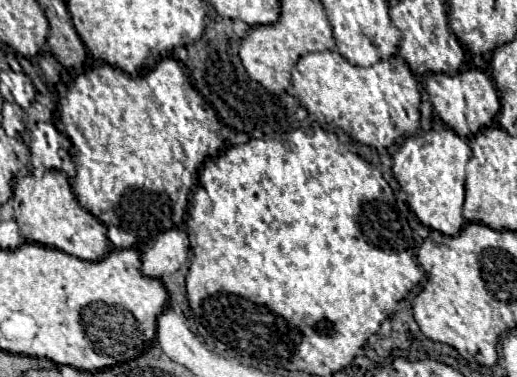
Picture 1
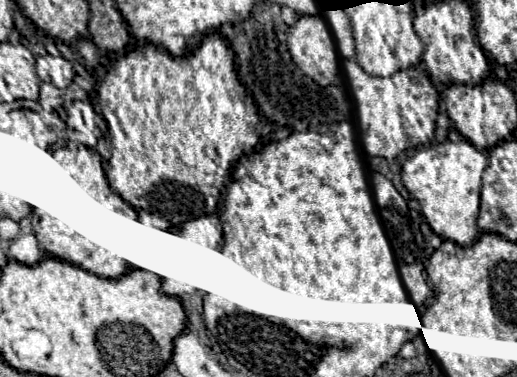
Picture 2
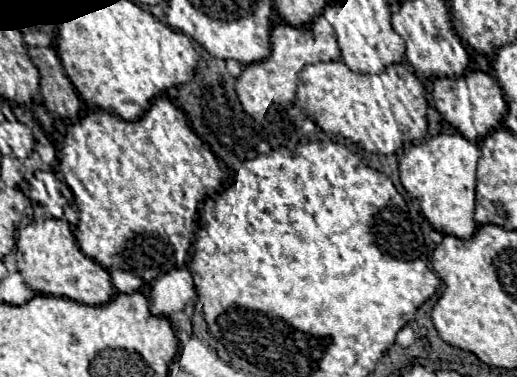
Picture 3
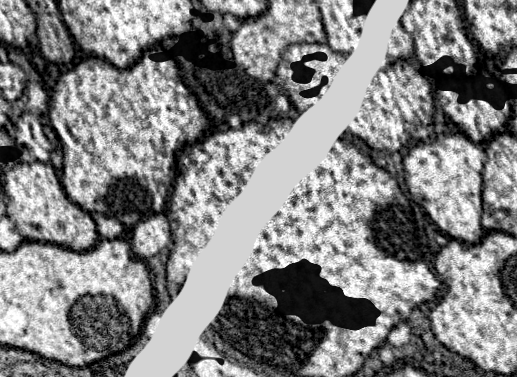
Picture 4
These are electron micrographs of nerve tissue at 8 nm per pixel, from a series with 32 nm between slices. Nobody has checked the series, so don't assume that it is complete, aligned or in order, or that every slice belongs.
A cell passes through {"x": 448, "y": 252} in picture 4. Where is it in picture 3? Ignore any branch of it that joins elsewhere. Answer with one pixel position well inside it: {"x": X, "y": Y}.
{"x": 498, "y": 288}

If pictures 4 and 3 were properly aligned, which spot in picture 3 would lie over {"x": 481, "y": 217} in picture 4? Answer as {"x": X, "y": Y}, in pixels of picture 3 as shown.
{"x": 473, "y": 211}

